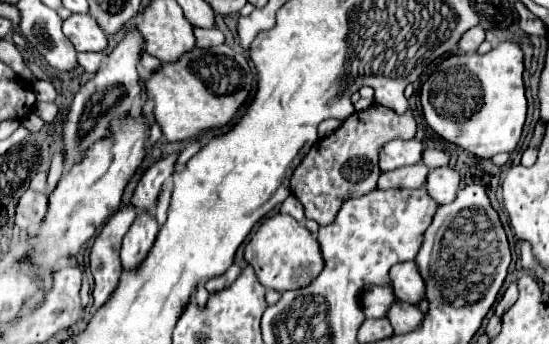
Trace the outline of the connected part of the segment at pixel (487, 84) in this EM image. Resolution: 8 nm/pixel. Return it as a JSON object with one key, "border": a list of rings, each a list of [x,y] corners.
{"border":[[[501,42],[487,54],[447,56],[421,88],[427,124],[447,142],[479,156],[511,152],[525,124],[527,98],[523,86],[523,52],[515,42]]]}

